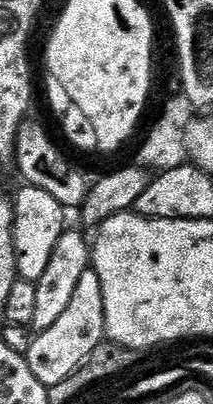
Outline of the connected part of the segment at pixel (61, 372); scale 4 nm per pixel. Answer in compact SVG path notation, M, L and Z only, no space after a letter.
M75 293L67 305L67 310L59 316L59 321L51 325L51 329L36 332L32 337L33 344L27 350L27 358L31 372L47 388L59 385L59 381L67 381L71 373L75 373L91 357L91 353L100 343L106 342L105 314L103 303L72 303Z

